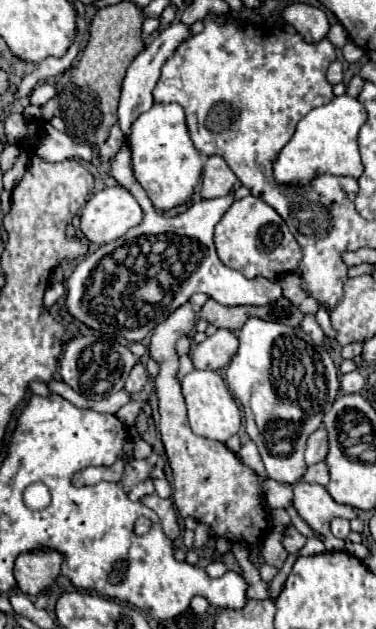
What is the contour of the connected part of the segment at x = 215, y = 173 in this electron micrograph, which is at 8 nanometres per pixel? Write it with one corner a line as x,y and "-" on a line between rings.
208,156
204,164
202,174
202,198
212,200
220,198
232,192
232,188
238,184
238,176
230,170
226,160
222,156

